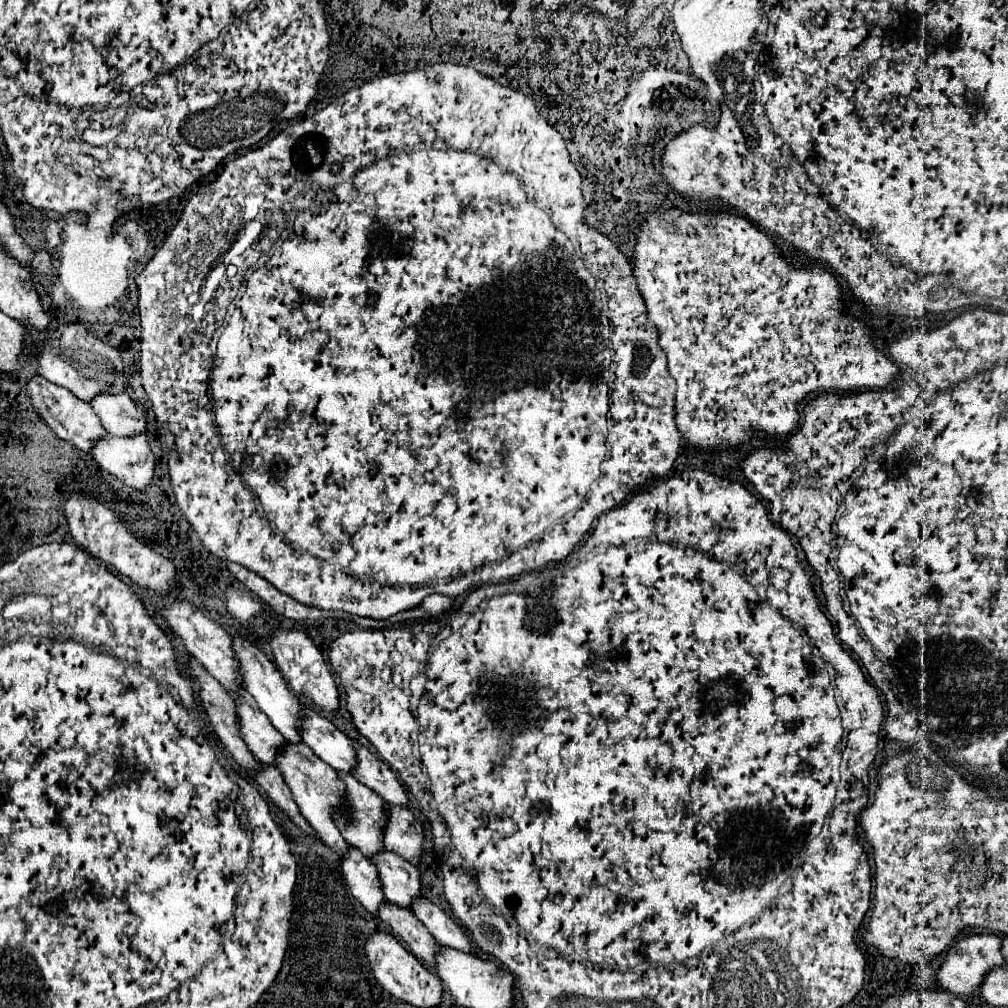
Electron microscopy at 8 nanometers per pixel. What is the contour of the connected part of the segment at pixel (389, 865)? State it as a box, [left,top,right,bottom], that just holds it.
[371,850,421,908]

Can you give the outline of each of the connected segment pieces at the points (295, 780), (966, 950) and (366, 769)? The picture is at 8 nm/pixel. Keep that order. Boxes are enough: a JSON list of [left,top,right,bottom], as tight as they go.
[[277,742,347,854],[937,934,1005,996],[353,740,405,804]]

